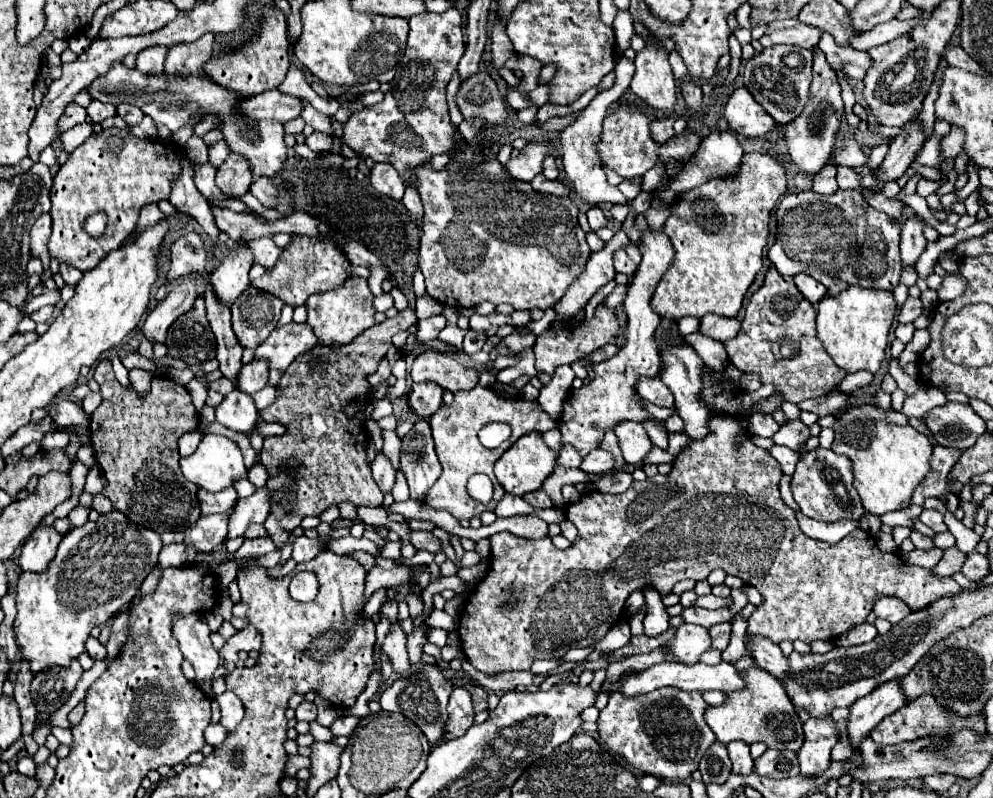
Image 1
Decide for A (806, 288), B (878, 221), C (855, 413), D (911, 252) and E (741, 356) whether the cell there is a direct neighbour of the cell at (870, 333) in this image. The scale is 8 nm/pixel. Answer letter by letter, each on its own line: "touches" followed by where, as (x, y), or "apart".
A: touches (820, 298)
B: touches (860, 286)
C: apart
D: apart
E: touches (823, 345)

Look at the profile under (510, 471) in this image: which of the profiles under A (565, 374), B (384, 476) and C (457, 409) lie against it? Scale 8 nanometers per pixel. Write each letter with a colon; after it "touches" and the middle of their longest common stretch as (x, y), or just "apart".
A: apart
B: apart
C: touches (504, 452)

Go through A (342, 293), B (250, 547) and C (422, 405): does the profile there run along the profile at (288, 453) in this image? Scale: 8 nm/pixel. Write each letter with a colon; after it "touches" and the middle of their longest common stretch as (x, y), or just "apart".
A: touches (350, 342)
B: touches (272, 541)
C: apart

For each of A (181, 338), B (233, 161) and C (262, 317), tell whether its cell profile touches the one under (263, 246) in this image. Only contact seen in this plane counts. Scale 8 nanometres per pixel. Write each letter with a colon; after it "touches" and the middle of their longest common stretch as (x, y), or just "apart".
A: apart
B: apart
C: apart

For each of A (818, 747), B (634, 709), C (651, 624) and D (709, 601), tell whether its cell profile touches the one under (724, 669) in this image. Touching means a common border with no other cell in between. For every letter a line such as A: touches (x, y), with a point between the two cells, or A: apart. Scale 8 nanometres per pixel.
A: apart
B: touches (654, 690)
C: apart
D: apart

